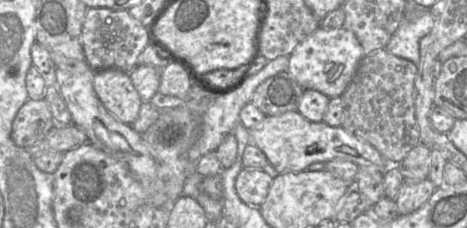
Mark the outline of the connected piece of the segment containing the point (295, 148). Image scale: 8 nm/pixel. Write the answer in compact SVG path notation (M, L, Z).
M297 110L296 111L289 111L286 113L283 113L281 115L277 116L266 116L264 121L257 125L255 128L251 129L251 139L253 140L253 144L250 145L256 145L260 150L264 152L266 155L269 164L280 174L280 173L288 173L288 172L302 172L307 169L307 167L313 163L316 162L322 162L322 163L327 163L328 161L331 161L333 159L344 159L351 161L355 164L357 164L359 167L365 167L365 166L376 166L379 168L386 168L386 167L391 167L395 164L399 163L391 163L385 159L385 157L371 144L369 144L367 141L359 139L355 135L349 133L346 131L344 128L341 127L332 127L327 125L326 123L322 122L311 122L307 120L305 117L303 117Z

